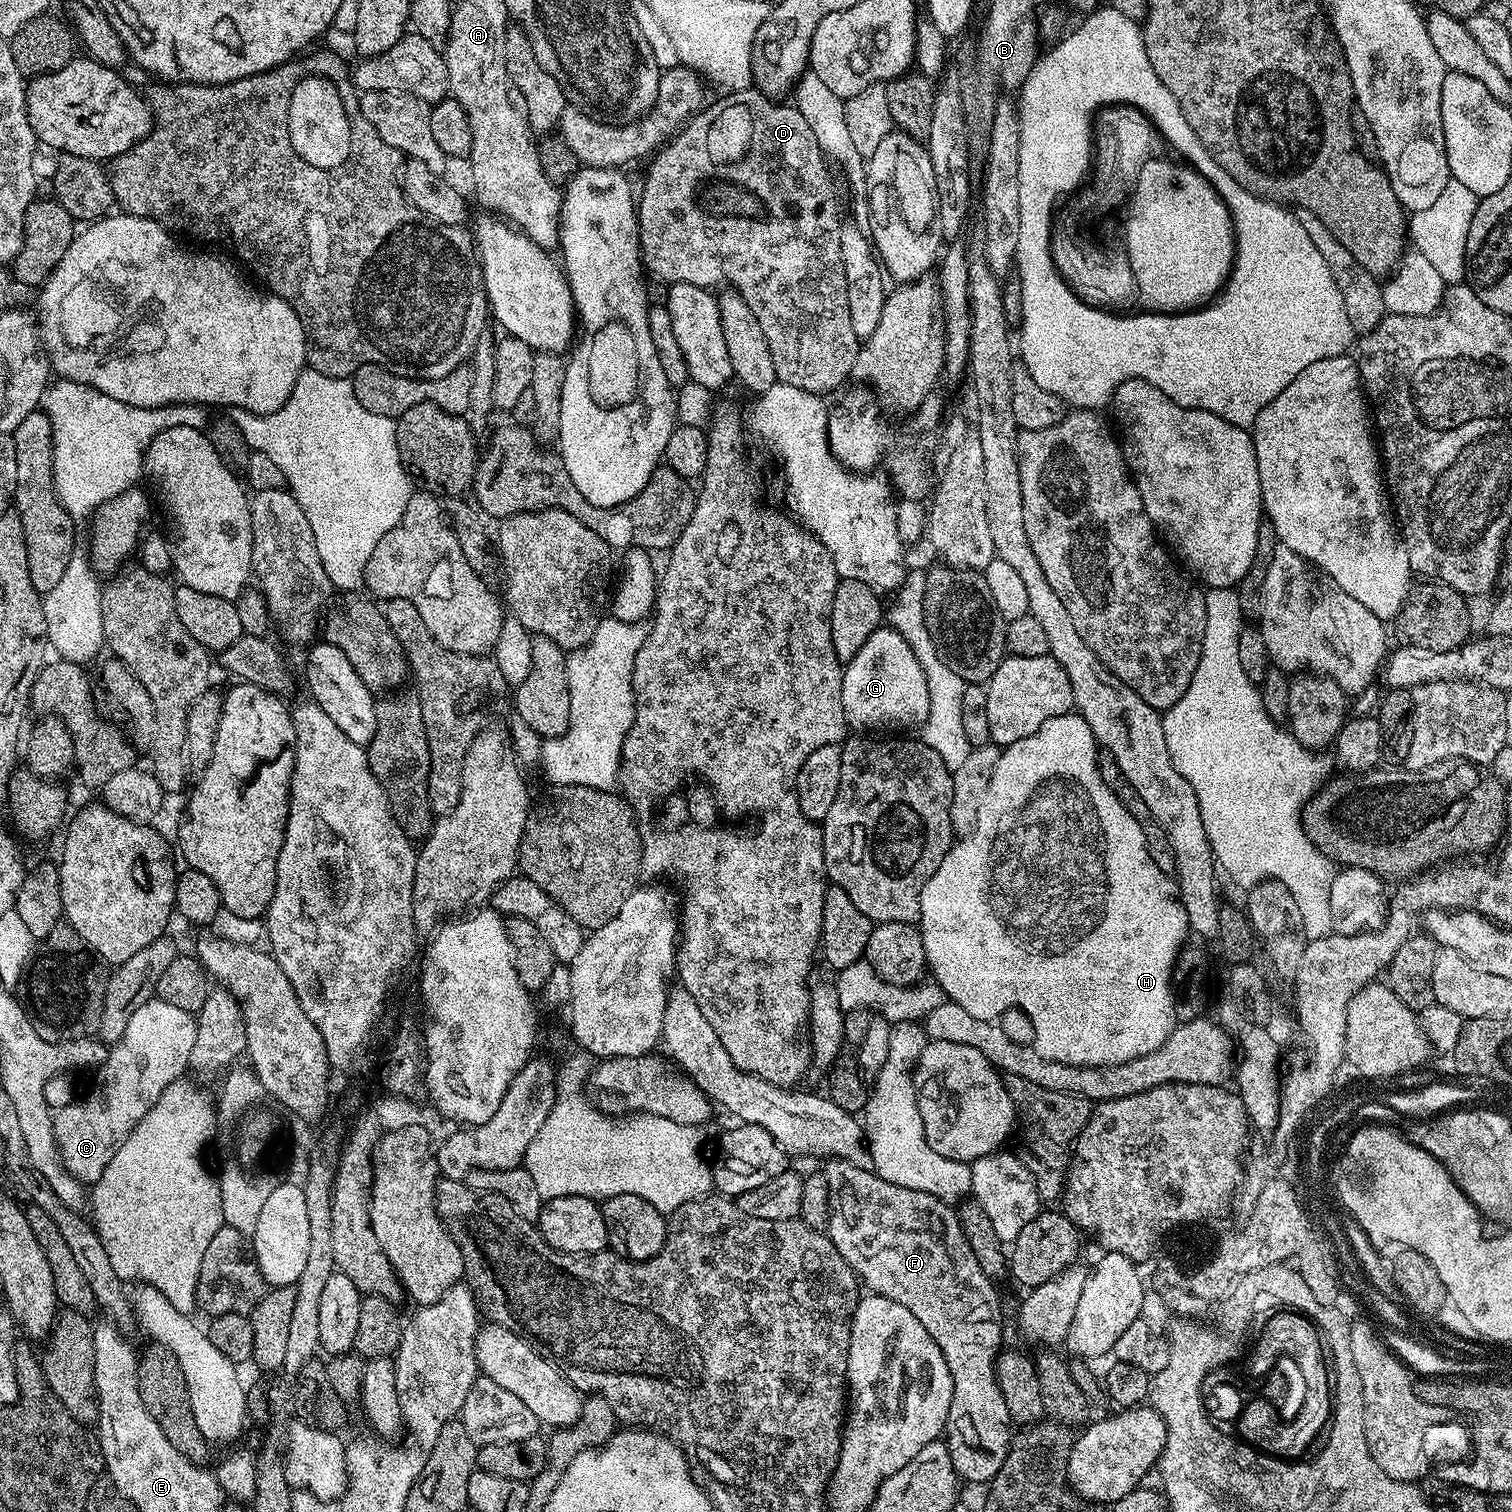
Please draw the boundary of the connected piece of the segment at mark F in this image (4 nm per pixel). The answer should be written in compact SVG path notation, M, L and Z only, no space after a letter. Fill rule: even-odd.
M829 1159L825 1164L828 1165L822 1169L822 1175L828 1183L830 1198L826 1225L829 1238L869 1293L890 1298L898 1302L898 1306L906 1306L906 1310L926 1326L926 1334L934 1338L938 1350L942 1350L946 1370L950 1370L952 1379L950 1414L944 1423L950 1458L961 1481L987 1485L998 1470L1002 1470L1002 1462L1006 1462L1008 1445L1014 1435L1014 1425L1006 1410L1006 1398L1002 1398L996 1377L996 1358L1002 1351L1000 1343L1004 1340L997 1285L984 1273L982 1266L978 1266L978 1258L974 1258L974 1250L970 1250L970 1242L966 1242L959 1215L951 1203L928 1192L894 1186L875 1172L858 1170L858 1166L845 1160Z

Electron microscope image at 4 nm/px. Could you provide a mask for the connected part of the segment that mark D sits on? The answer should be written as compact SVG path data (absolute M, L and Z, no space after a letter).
M755 87L741 92L724 94L717 104L705 107L691 119L672 138L667 141L651 157L652 165L644 176L644 185L638 188L638 219L640 222L640 255L642 263L649 273L657 272L665 285L690 282L699 288L715 289L715 284L729 280L731 287L746 298L746 306L754 310L754 318L758 318L758 326L762 326L762 334L766 334L766 343L770 346L770 354L774 357L774 370L779 383L798 386L807 392L829 394L847 376L853 375L856 367L856 356L860 352L862 342L854 334L854 326L850 323L850 305L846 299L846 270L842 270L842 223L840 208L836 205L836 188L832 185L832 176L828 173L829 161L818 146L818 138L814 138L814 130L810 130L810 122L806 122L803 111L791 103L771 100L757 92Z

